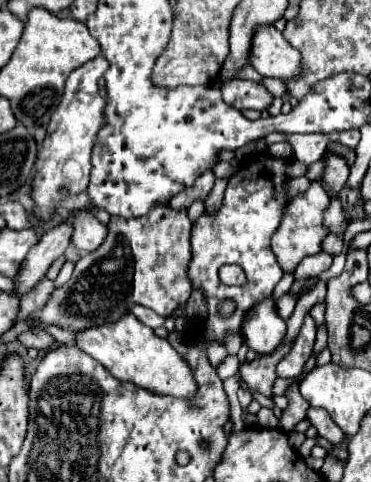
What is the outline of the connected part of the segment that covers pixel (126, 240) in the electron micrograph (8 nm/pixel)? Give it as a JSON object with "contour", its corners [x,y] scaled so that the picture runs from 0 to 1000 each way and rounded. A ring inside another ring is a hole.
{"contour":[[[418,427],[402,444],[342,456],[299,448],[278,510],[267,510],[267,519],[245,527],[229,527],[202,548],[191,581],[170,598],[154,598],[127,635],[116,643],[89,647],[84,660],[105,660],[116,676],[148,672],[175,685],[208,689],[229,685],[235,676],[261,676],[278,668],[310,668],[310,660],[332,660],[337,651],[348,651],[342,635],[353,627],[375,627],[434,656],[461,656],[461,647],[499,627],[499,614],[515,614],[515,589],[504,577],[504,552],[515,539],[509,485],[515,485],[515,456],[504,448],[504,432],[472,436],[461,427]]]}

